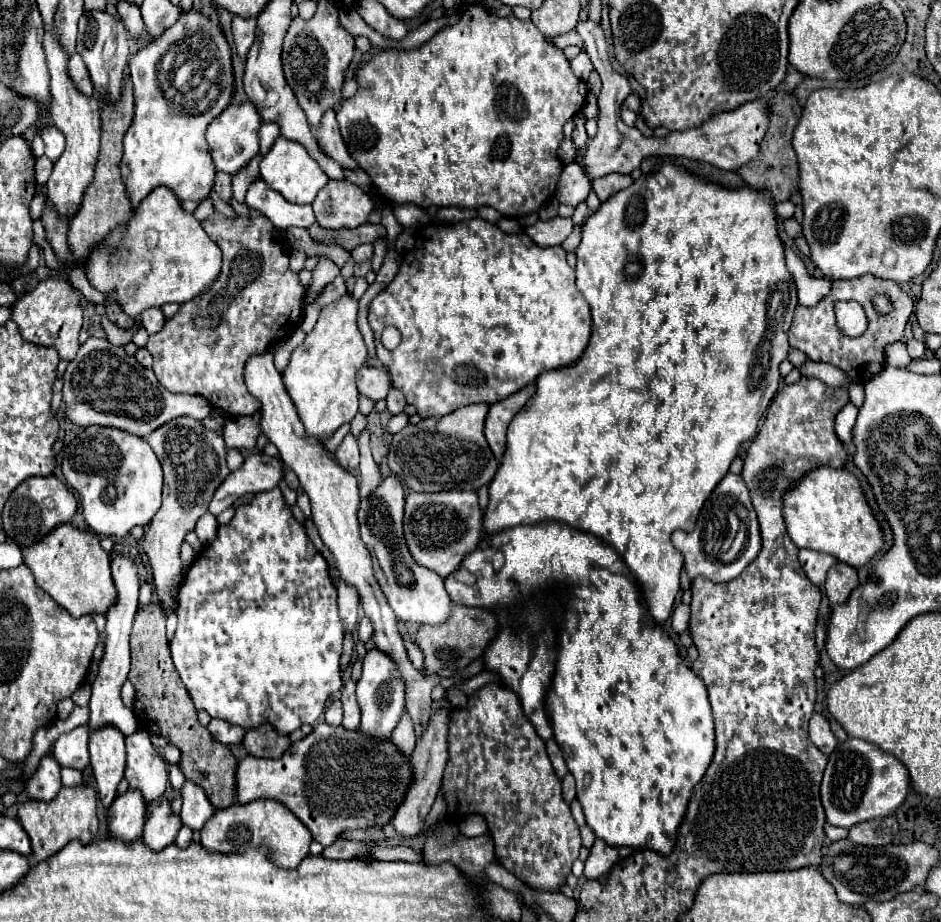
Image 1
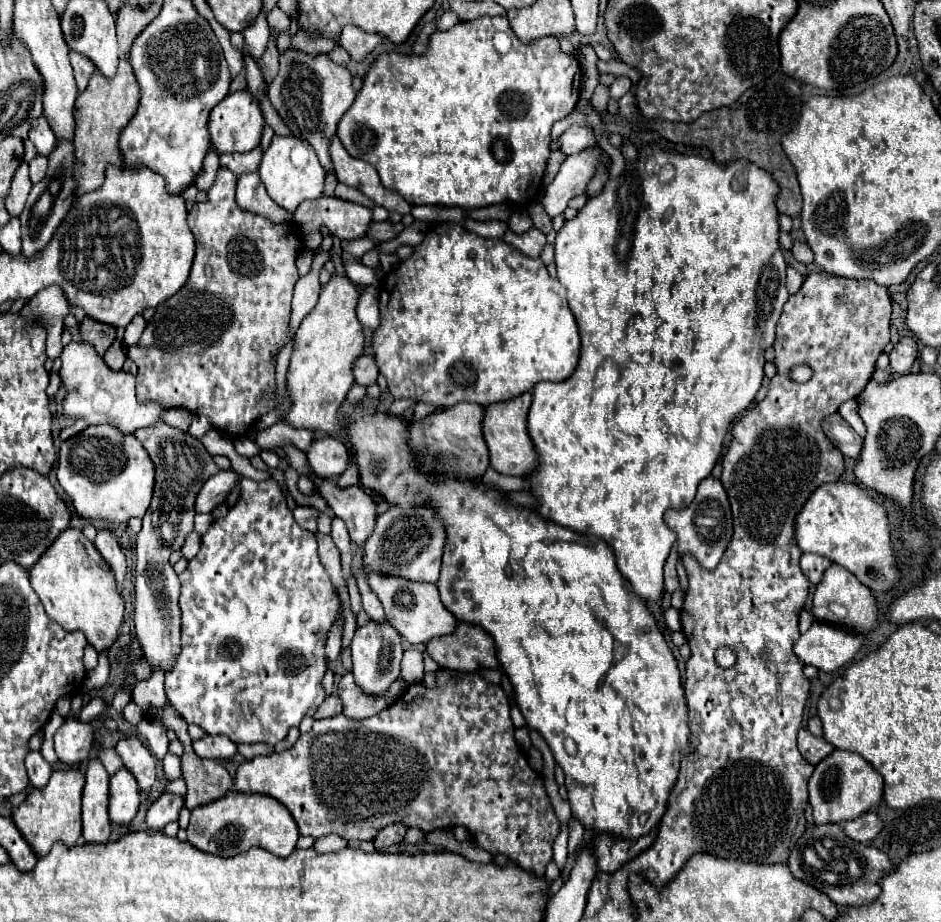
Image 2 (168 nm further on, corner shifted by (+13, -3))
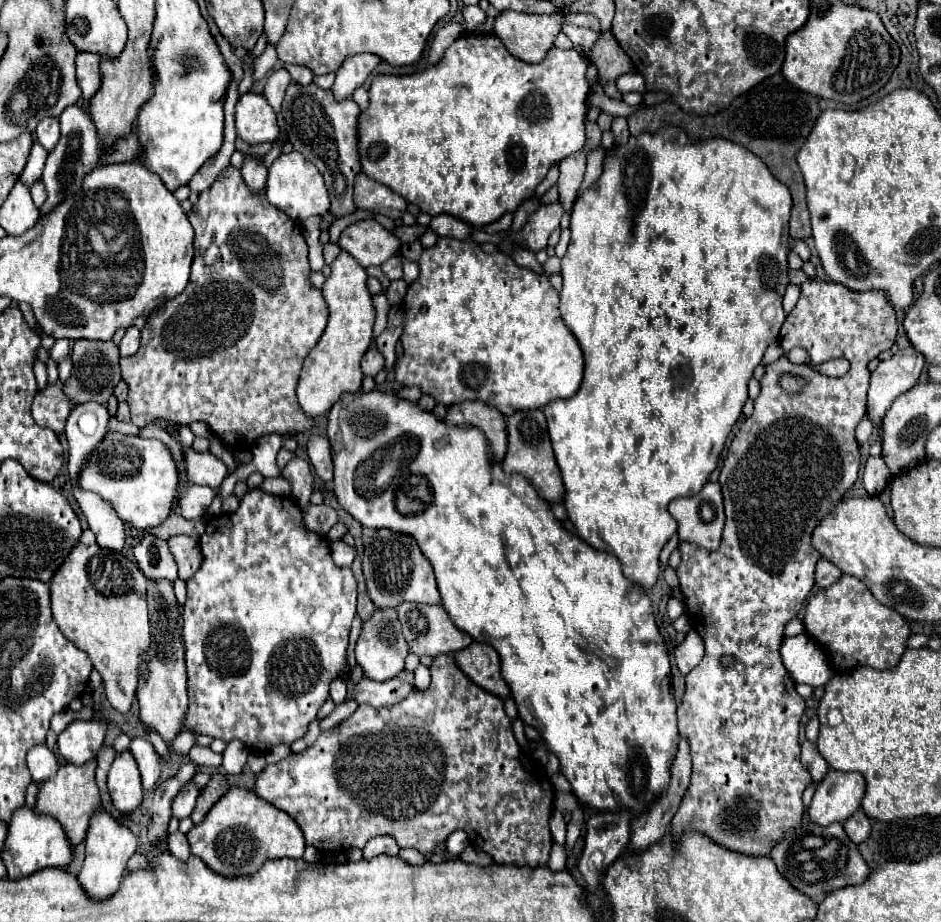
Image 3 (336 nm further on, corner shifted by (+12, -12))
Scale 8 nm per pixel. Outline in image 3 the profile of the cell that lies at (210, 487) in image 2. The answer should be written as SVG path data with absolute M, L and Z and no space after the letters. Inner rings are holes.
M190 485L182 491L180 499L178 499L178 507L180 507L180 515L184 519L196 519L202 517L204 511L210 507L212 499L216 497L216 493L210 487L200 487L200 485Z

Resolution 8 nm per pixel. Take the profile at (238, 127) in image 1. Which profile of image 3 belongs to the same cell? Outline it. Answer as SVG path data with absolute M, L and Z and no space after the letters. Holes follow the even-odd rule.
M248 91L236 105L236 135L250 145L272 143L278 137L276 113L264 95Z

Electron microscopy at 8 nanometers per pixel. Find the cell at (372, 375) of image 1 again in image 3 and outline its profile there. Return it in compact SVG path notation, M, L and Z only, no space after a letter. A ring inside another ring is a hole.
M372 347L366 351L364 359L362 359L362 373L368 375L368 377L376 377L376 373L384 367L384 355Z

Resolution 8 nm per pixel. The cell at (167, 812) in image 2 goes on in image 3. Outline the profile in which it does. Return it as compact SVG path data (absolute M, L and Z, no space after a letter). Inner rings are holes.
M190 779L188 783L184 783L184 789L180 789L180 793L176 795L176 799L174 799L174 803L172 803L172 815L178 817L178 819L188 817L188 815L194 811L198 793L200 793L200 789L198 789L198 785L194 783L194 779Z

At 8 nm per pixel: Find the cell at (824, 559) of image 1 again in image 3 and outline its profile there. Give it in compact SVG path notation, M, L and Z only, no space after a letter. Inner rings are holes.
M820 559L818 567L816 567L816 585L820 589L830 587L834 581L838 581L842 577L840 569L836 565L832 565L828 559Z

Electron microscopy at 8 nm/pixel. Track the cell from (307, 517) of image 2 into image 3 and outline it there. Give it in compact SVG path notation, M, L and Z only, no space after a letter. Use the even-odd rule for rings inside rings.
M306 505L304 507L304 523L310 531L318 535L326 535L330 527L338 523L338 513L334 507L328 505Z

